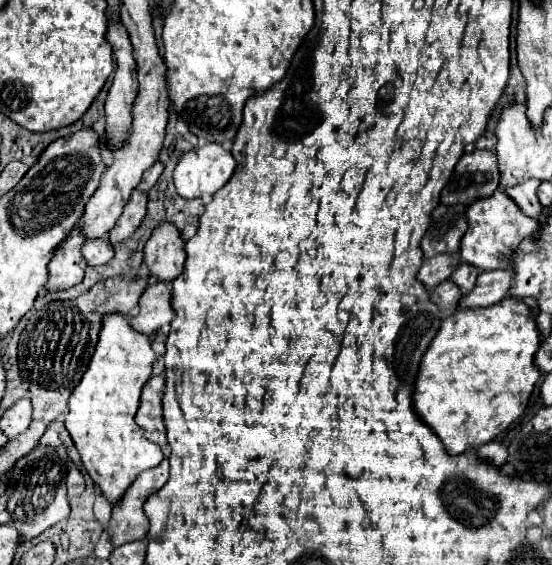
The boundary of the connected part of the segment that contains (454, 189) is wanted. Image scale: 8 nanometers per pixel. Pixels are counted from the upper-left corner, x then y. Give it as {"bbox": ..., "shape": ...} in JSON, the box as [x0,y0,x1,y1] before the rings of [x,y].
{"bbox":[440,150,500,204],"shape":[[[474,150],[460,158],[440,200],[442,204],[472,204],[476,198],[488,198],[494,194],[498,182],[500,172],[496,154],[490,150]]]}

